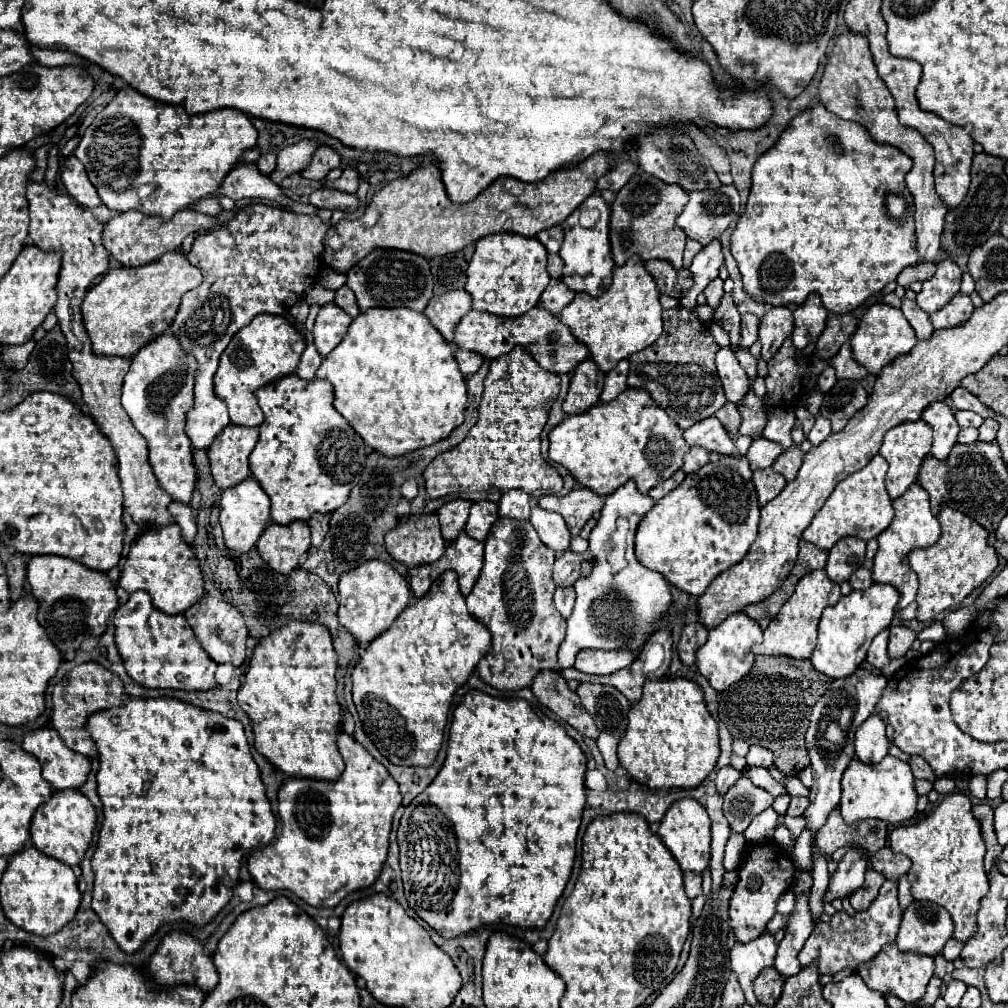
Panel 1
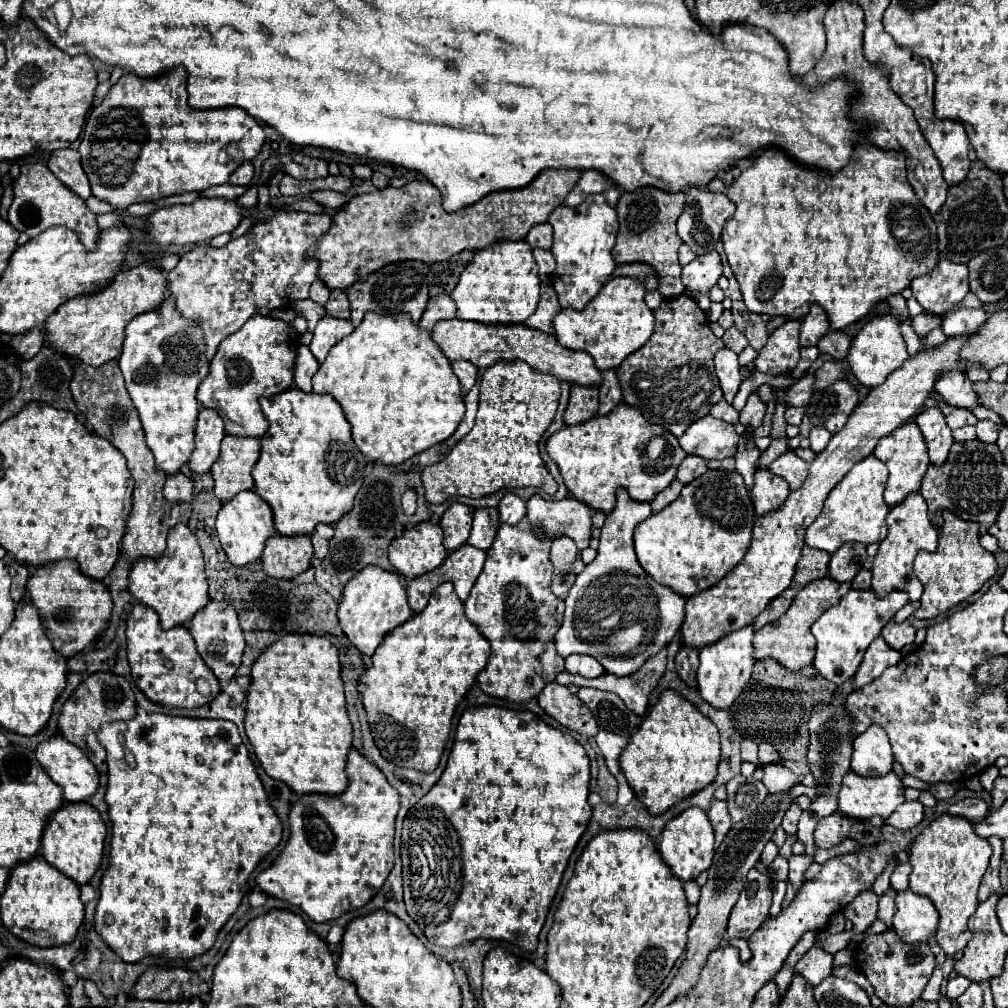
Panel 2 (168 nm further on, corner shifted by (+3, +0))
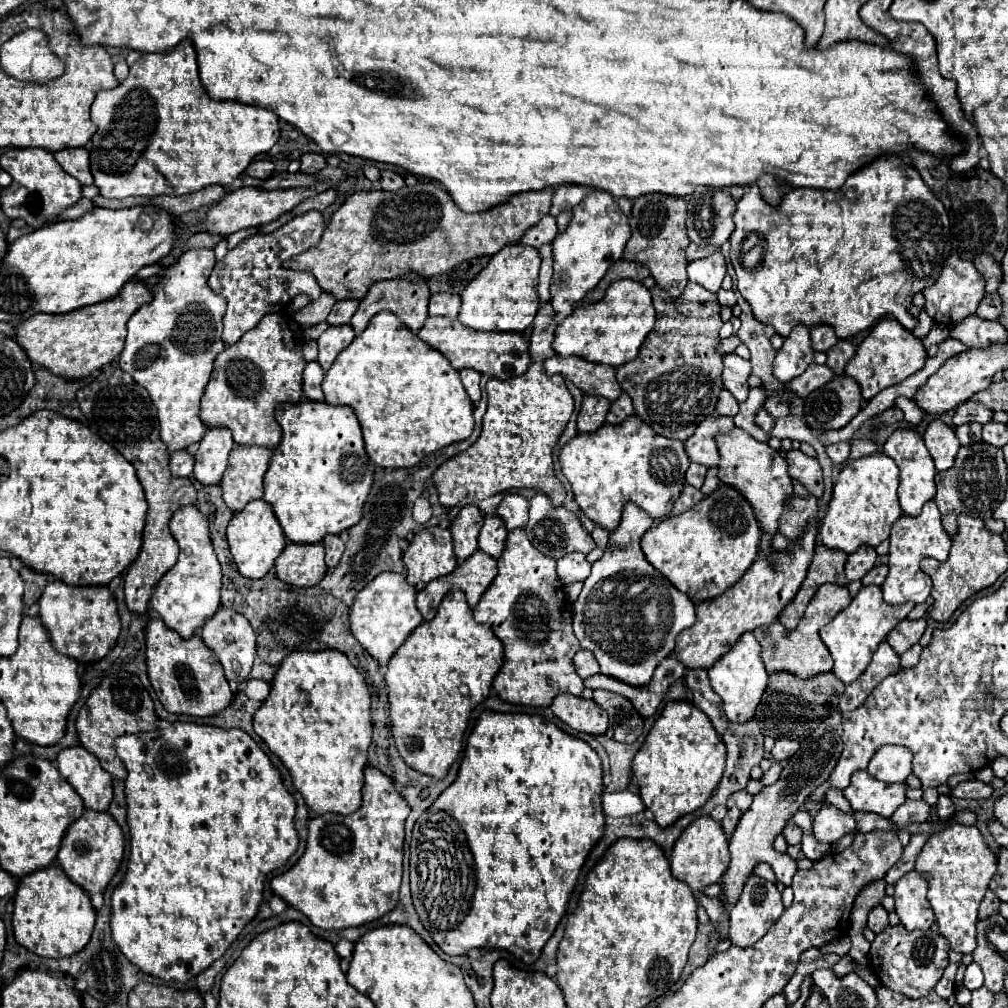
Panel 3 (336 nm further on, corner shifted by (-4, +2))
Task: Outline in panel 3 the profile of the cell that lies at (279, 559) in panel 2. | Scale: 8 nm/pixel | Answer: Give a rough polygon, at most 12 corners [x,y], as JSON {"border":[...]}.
{"border":[[288,543],[276,575],[294,589],[326,573],[322,545]]}

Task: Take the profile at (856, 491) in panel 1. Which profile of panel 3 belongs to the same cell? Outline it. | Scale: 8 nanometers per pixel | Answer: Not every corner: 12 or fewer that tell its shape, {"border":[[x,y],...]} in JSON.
{"border":[[884,453],[846,463],[820,525],[854,553],[886,541],[902,515]]}

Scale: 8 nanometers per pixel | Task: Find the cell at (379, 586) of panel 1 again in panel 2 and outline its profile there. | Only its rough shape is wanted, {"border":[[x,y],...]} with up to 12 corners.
{"border":[[367,565],[343,587],[341,629],[373,655],[413,611],[399,575]]}

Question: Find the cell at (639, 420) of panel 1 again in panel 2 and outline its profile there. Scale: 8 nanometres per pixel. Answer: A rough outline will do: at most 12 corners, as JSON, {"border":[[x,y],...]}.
{"border":[[619,403],[547,439],[569,493],[651,501],[687,455]]}

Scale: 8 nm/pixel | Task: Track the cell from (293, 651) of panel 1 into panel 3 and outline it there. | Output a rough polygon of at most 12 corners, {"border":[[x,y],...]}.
{"border":[[290,653],[254,731],[316,817],[362,805],[370,689]]}

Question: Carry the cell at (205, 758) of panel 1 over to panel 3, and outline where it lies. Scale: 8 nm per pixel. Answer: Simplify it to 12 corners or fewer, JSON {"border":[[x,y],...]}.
{"border":[[242,729],[118,737],[112,937],[186,983],[298,849]]}

